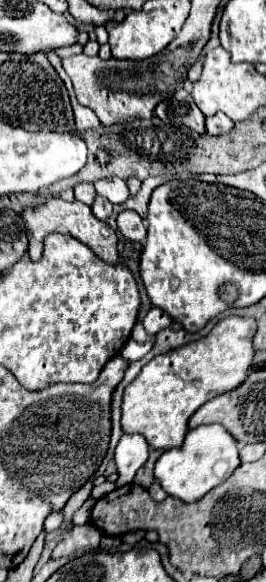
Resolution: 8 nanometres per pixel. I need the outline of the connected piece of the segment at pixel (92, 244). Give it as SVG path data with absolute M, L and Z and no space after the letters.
M51 197L47 199L47 203L33 207L33 209L25 209L23 211L23 221L27 227L27 237L29 237L29 255L31 261L41 259L43 255L43 239L49 233L67 233L73 235L75 239L79 239L81 243L85 243L99 259L103 259L109 265L117 265L119 263L119 251L117 251L117 233L103 221L95 219L91 213L91 207L87 207L85 203L73 201L67 203L59 197Z

